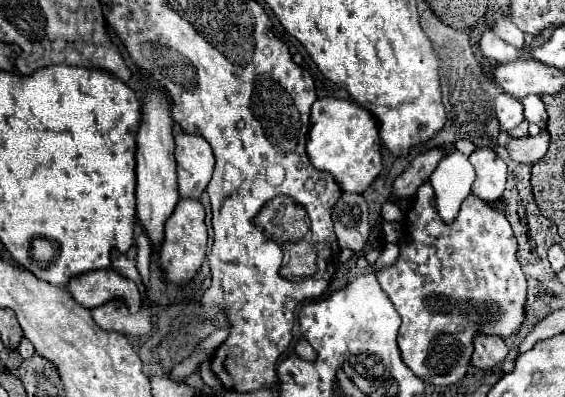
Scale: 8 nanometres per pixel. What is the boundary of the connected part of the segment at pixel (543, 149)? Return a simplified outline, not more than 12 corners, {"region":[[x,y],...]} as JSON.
{"region":[[499,133],[497,143],[509,157],[535,165],[549,149],[549,133],[511,137]]}

